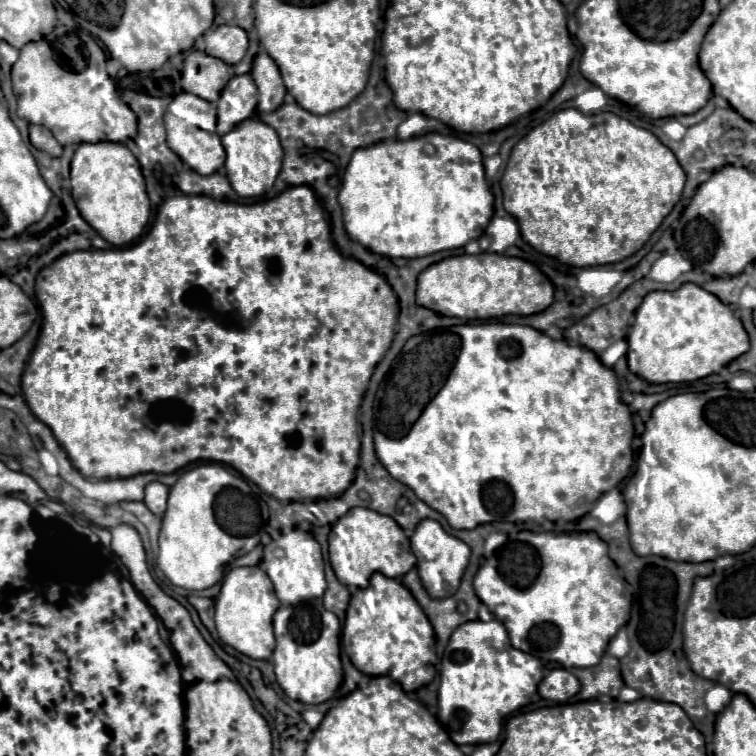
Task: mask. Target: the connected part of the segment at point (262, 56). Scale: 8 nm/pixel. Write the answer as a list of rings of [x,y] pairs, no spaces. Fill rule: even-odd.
[[[260,50],[256,54],[250,76],[254,78],[254,82],[258,86],[258,110],[274,112],[284,102],[286,86],[282,82],[276,62],[264,50]]]

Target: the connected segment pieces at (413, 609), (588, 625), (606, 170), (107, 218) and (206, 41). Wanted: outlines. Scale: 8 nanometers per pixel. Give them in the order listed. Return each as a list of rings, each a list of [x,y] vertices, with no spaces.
[[[374,574],[370,586],[358,590],[350,600],[350,610],[346,612],[342,644],[352,664],[368,676],[390,676],[398,680],[404,692],[414,692],[434,678],[436,664],[436,640],[426,614],[410,594],[410,590],[388,576]]]
[[[518,532],[512,540],[508,540],[500,550],[496,550],[486,562],[484,566],[480,566],[478,574],[474,576],[474,590],[478,594],[478,598],[488,606],[488,610],[496,616],[496,620],[500,620],[510,636],[510,644],[522,652],[528,652],[536,658],[546,658],[552,662],[562,664],[564,668],[590,668],[596,666],[602,658],[602,654],[606,652],[606,646],[610,642],[610,638],[630,620],[630,610],[633,599],[633,593],[628,590],[624,578],[618,574],[616,564],[610,560],[608,556],[608,546],[604,540],[600,540],[594,532],[572,532],[572,534],[554,534],[554,532]]]
[[[576,108],[558,110],[530,130],[514,148],[500,186],[504,208],[520,226],[522,238],[544,256],[568,266],[604,266],[638,252],[680,200],[686,174],[674,152],[652,132],[612,114],[582,114]]]
[[[84,142],[78,146],[72,158],[72,196],[82,218],[114,246],[136,240],[150,218],[150,200],[140,164],[134,154],[118,142]]]
[[[222,24],[206,31],[196,40],[192,49],[220,58],[226,64],[238,64],[244,58],[248,46],[248,36],[240,26]]]

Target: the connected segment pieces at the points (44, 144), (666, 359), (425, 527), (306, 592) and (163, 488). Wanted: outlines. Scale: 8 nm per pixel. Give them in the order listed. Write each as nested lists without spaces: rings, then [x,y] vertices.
[[[30,126],[30,142],[32,146],[36,146],[38,150],[50,154],[50,156],[62,156],[62,146],[56,142],[56,138],[52,136],[52,132],[44,126]]]
[[[682,284],[674,292],[650,292],[646,294],[646,300],[642,300],[636,320],[628,332],[628,368],[636,376],[644,378],[652,384],[666,384],[666,382],[694,382],[700,378],[706,378],[710,374],[718,374],[728,362],[748,352],[750,342],[748,334],[736,316],[736,312],[722,304],[714,294],[706,292],[704,288],[696,284]]]
[[[428,518],[416,526],[416,532],[410,538],[410,544],[412,544],[412,552],[418,560],[416,568],[418,568],[418,576],[422,580],[422,586],[426,588],[426,592],[430,592],[430,596],[434,596],[434,598],[452,596],[458,590],[462,574],[468,566],[468,558],[470,558],[468,544],[446,534],[444,528],[436,520],[428,520]]]
[[[296,528],[282,534],[278,540],[270,542],[268,546],[264,546],[264,558],[260,566],[266,570],[268,578],[272,580],[276,596],[282,604],[298,604],[302,600],[320,598],[326,590],[322,550],[310,532],[302,532]]]
[[[150,482],[146,486],[146,496],[144,496],[144,504],[150,508],[150,512],[154,512],[156,516],[162,516],[166,512],[166,502],[168,502],[168,486],[162,482]]]

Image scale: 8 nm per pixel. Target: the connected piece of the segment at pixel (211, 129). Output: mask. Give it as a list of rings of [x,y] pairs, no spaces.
[[[178,94],[164,114],[164,124],[168,132],[168,146],[194,170],[202,174],[216,172],[224,166],[224,148],[221,137],[216,133],[216,106],[194,94]]]

